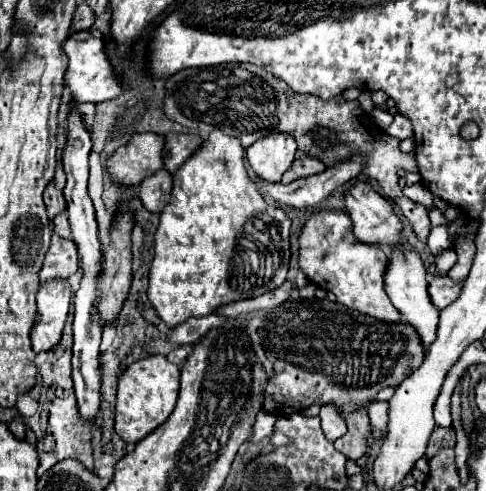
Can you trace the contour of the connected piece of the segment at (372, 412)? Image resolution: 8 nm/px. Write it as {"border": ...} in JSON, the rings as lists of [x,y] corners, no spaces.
{"border":[[[376,401],[368,405],[368,419],[370,425],[374,429],[378,429],[380,433],[386,433],[386,425],[388,425],[388,409],[387,401]]]}

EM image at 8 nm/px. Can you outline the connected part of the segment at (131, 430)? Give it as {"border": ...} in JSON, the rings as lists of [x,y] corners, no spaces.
{"border":[[[150,355],[132,363],[118,375],[114,429],[126,443],[138,443],[168,419],[178,399],[180,367],[170,363],[164,355]]]}

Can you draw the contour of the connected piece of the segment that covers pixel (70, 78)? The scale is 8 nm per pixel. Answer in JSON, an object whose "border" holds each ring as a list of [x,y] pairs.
{"border":[[[98,29],[78,31],[64,41],[64,53],[68,55],[68,69],[66,69],[66,85],[72,91],[72,99],[76,103],[100,103],[116,99],[122,93],[122,85],[118,75],[112,69],[112,63],[108,61],[108,55],[104,51],[104,35]]]}

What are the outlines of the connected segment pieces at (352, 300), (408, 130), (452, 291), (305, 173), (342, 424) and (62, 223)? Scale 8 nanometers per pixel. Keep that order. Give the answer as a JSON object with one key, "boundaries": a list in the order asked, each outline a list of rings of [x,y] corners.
{"boundaries":[[[[322,209],[310,215],[298,235],[300,255],[298,267],[308,281],[324,291],[332,291],[338,303],[380,321],[400,321],[398,309],[384,293],[384,269],[388,257],[382,247],[362,243],[352,233],[352,221],[342,209]]],[[[398,113],[398,115],[394,117],[394,121],[392,121],[392,125],[384,129],[384,133],[392,133],[392,135],[398,137],[398,139],[406,139],[406,137],[412,137],[414,129],[412,129],[412,123],[410,123],[404,115]]],[[[438,275],[428,283],[428,295],[432,299],[432,305],[438,311],[448,307],[460,295],[460,289],[462,289],[462,285],[454,285],[448,275],[444,275],[444,277]]],[[[302,155],[302,157],[300,157],[300,159],[296,159],[296,161],[290,165],[290,169],[284,173],[282,183],[284,183],[284,185],[288,185],[288,183],[292,183],[292,179],[310,177],[310,175],[314,175],[314,173],[318,173],[318,171],[324,171],[322,161],[318,161],[316,157]]],[[[332,407],[320,409],[320,421],[322,421],[322,429],[324,429],[326,439],[330,439],[330,441],[336,441],[338,437],[342,437],[346,433],[346,421]]],[[[58,213],[54,217],[54,233],[60,235],[60,237],[66,237],[66,239],[72,237],[72,233],[70,233],[70,221],[68,221],[66,213]]]]}

